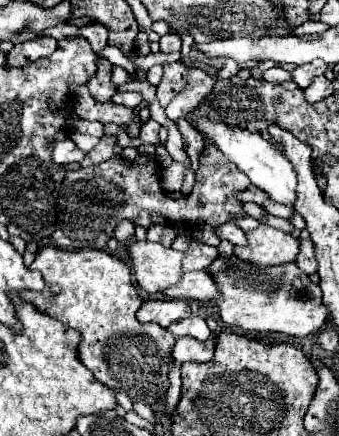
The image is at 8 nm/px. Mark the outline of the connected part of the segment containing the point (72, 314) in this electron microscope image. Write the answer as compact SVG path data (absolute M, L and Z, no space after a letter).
M43 245L35 253L35 261L29 265L29 269L41 271L45 289L43 291L21 291L19 297L27 303L33 303L43 313L59 319L61 323L77 329L81 333L81 341L77 345L79 361L93 371L95 379L105 383L107 387L115 391L125 391L131 401L143 401L147 405L161 403L165 399L165 393L169 389L167 369L171 361L171 349L175 343L175 337L165 331L163 327L157 327L155 323L139 323L135 313L141 307L141 297L137 295L137 289L131 281L131 269L125 261L119 261L117 257L97 251L97 249L81 249L81 251L67 251L55 245Z

